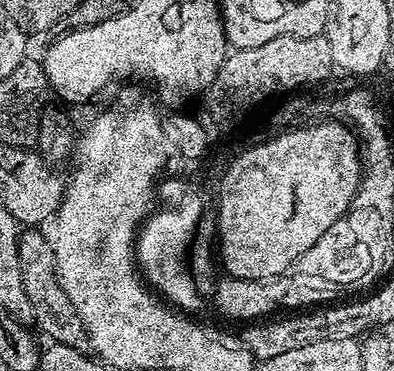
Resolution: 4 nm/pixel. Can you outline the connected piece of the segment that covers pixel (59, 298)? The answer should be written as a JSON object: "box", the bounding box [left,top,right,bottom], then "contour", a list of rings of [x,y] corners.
{"box":[19,231,91,351],"contour":[[[23,231],[19,234],[19,262],[21,263],[21,283],[25,283],[25,295],[29,295],[29,303],[35,312],[34,324],[39,325],[39,329],[45,336],[56,345],[64,345],[65,347],[73,347],[80,351],[91,349],[91,340],[85,331],[85,327],[81,323],[81,319],[77,315],[77,311],[73,307],[73,303],[69,303],[69,295],[65,295],[65,291],[59,282],[59,276],[55,270],[55,251],[50,240],[47,241],[42,237],[39,231]]]}

